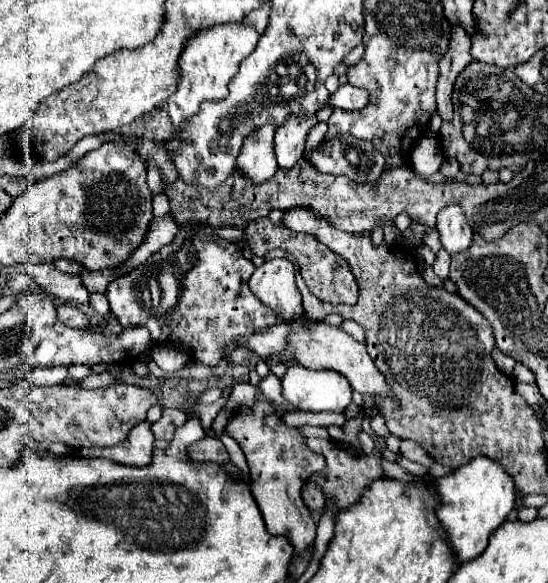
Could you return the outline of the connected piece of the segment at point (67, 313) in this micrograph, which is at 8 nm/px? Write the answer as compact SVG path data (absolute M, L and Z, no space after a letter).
M59 305L57 315L59 315L59 321L63 321L67 327L75 327L75 329L89 327L89 319L87 319L85 311L81 311L75 305Z

